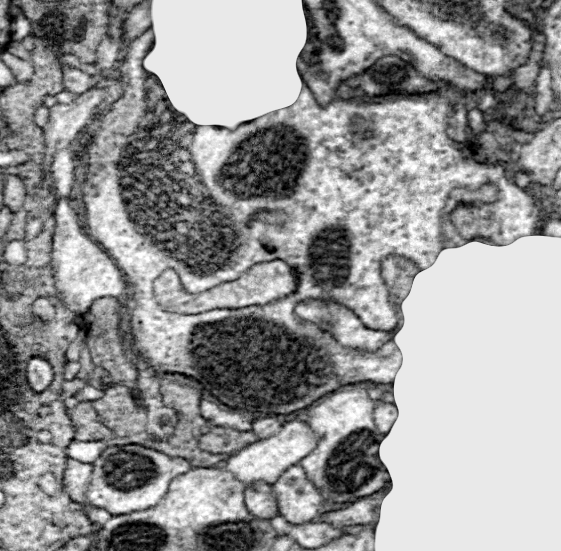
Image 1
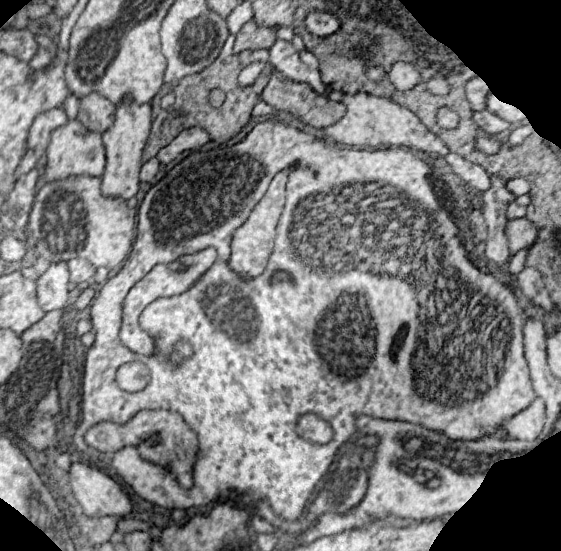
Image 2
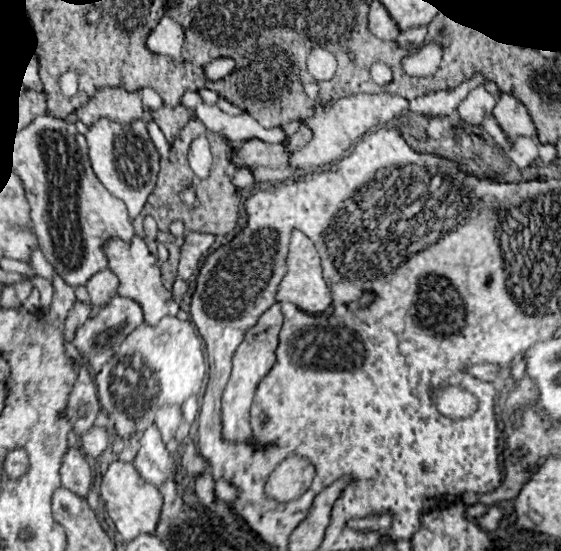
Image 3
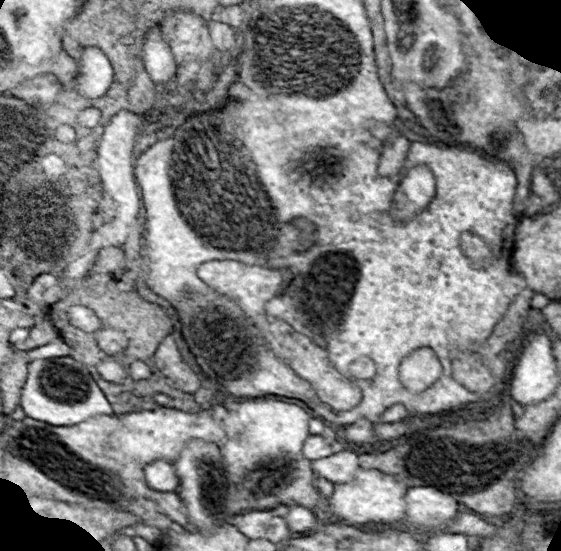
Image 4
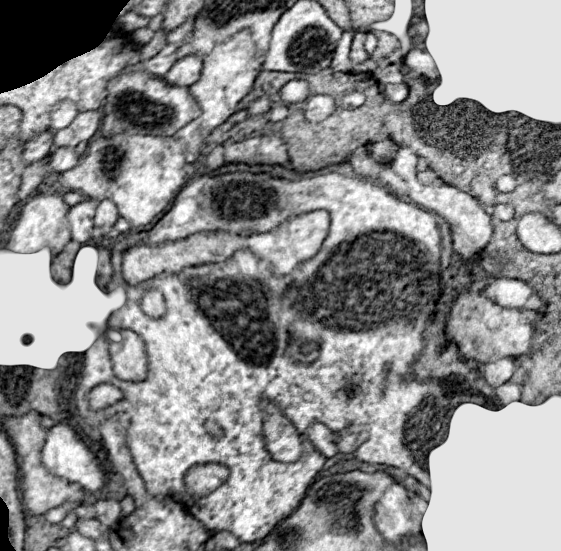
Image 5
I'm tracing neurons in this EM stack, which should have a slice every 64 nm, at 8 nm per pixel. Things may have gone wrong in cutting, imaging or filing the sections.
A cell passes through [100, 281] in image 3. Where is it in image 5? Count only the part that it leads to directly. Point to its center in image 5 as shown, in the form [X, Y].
[186, 69]

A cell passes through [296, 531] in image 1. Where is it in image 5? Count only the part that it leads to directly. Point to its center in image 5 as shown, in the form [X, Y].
[161, 62]

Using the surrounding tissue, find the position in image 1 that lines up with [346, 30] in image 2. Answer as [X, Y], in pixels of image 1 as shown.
[29, 350]

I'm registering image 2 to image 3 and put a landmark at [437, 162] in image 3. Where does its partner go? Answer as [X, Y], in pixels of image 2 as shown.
[424, 209]

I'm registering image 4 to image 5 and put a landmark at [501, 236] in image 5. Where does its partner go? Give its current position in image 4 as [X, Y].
[116, 105]

